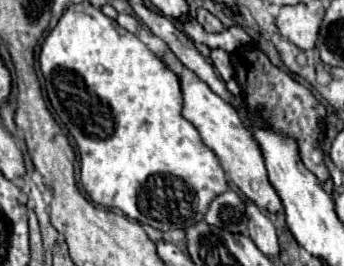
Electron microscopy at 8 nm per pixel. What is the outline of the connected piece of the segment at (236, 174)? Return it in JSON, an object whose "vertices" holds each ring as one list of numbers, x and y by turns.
{"vertices":[[190,69,182,71,180,81,182,81,182,93,184,93,182,115,198,129,202,143,216,153,216,157,220,159,220,165,222,165,224,173,230,177,230,181,242,191,244,197,254,201,260,209,266,209,270,213,282,211,282,201,280,201,278,193,274,193,274,187,268,181,260,145,256,143,252,131,244,125,238,111,232,105,228,105,224,99,220,99,216,93,212,93,210,87,206,83,202,83]]}

